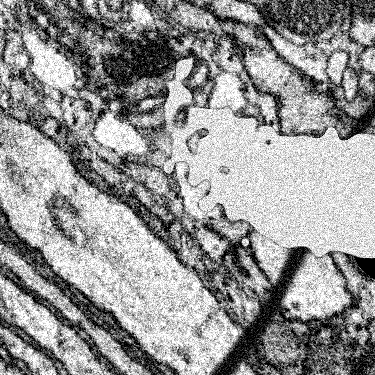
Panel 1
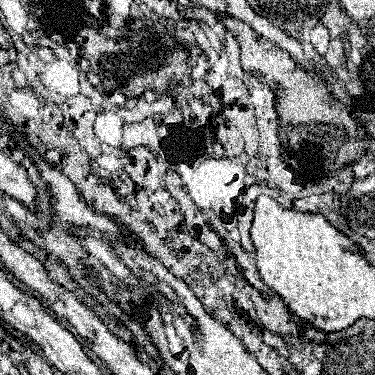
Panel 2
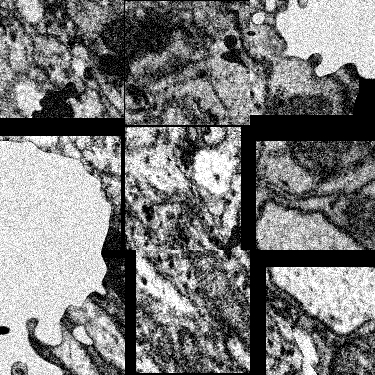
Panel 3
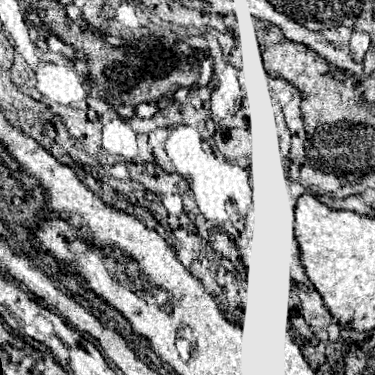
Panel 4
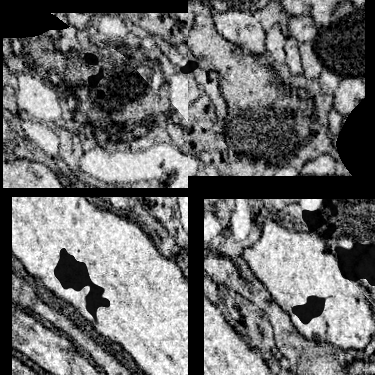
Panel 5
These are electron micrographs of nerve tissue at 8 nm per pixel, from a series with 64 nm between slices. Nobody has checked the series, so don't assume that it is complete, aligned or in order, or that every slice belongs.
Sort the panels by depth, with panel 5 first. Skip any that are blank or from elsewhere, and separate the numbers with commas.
5, 1, 4, 2, 3

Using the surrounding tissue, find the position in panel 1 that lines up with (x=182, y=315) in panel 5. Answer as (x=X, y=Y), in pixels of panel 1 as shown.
(x=180, y=300)

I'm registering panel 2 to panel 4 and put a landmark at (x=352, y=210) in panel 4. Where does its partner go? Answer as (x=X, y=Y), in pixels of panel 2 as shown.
(x=301, y=212)

